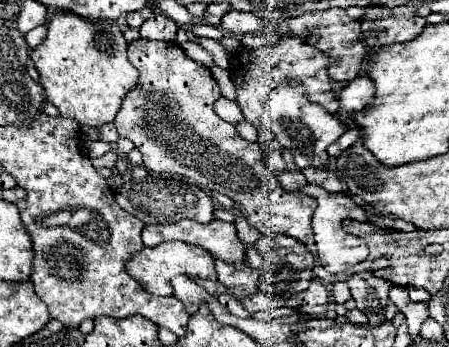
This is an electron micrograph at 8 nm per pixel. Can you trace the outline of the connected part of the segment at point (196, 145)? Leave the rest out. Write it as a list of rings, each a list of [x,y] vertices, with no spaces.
[[[137,39],[129,43],[129,61],[139,69],[139,95],[131,99],[131,107],[121,107],[117,113],[113,125],[119,131],[119,137],[131,139],[135,147],[143,153],[143,165],[149,171],[157,173],[171,173],[187,177],[197,187],[209,191],[219,191],[227,197],[231,197],[235,203],[241,205],[243,217],[249,221],[249,225],[257,227],[263,235],[275,235],[283,233],[289,237],[299,239],[301,243],[309,245],[313,243],[313,231],[311,231],[311,217],[317,207],[317,201],[305,193],[285,193],[273,175],[271,169],[261,159],[261,147],[259,143],[245,141],[239,137],[235,127],[227,121],[223,121],[213,105],[221,97],[219,85],[213,79],[211,71],[189,59],[183,49],[175,43],[165,41],[149,41],[149,39]]]

